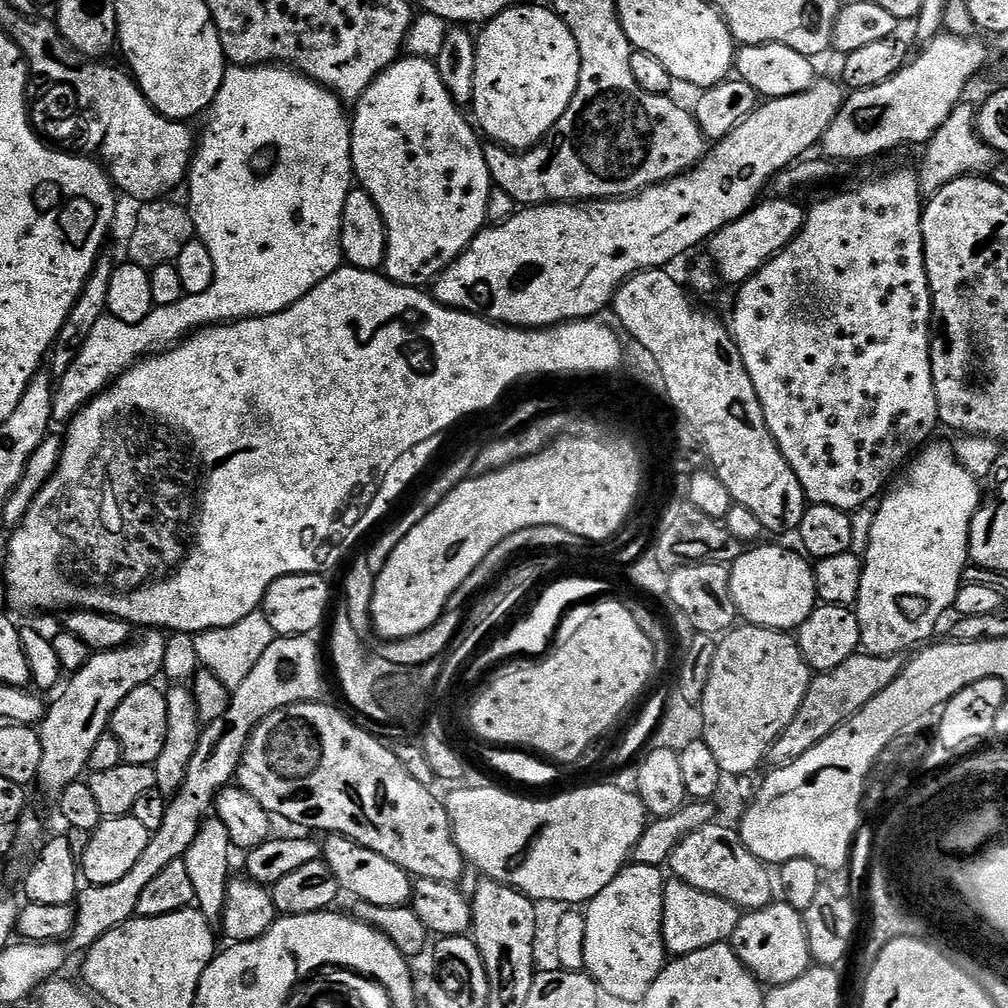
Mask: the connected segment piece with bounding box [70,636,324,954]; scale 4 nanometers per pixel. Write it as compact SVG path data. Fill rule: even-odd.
M282 636L272 641L266 654L258 658L258 666L250 670L246 682L231 693L229 709L224 718L209 723L201 731L185 778L167 805L162 826L151 833L146 850L142 858L138 858L134 870L118 878L118 882L81 887L74 901L76 925L70 937L70 944L77 948L77 953L87 952L98 938L102 938L102 934L110 934L110 930L133 919L142 890L146 890L148 883L160 871L166 870L170 862L184 859L202 823L213 811L216 795L237 779L252 731L270 714L286 706L311 704L323 697L320 695L324 692L324 668L320 665L320 648L314 641L312 636Z

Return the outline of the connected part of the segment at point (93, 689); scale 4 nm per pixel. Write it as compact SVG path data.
M148 630L144 637L133 639L109 652L98 652L92 655L90 662L82 670L71 673L72 680L59 693L53 704L47 705L43 720L38 725L42 742L42 766L38 766L35 783L46 795L58 798L66 786L81 779L88 772L90 753L98 738L109 731L114 710L138 686L150 684L163 673L166 662L166 648L169 637L160 630Z

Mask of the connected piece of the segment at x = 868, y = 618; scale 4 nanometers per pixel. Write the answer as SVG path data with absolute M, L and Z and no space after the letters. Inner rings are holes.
M929 443L915 453L899 479L883 493L880 509L877 507L872 517L868 548L862 557L862 586L854 605L860 627L860 647L871 656L898 656L907 653L907 648L915 649L931 641L936 623L947 608L949 611L955 605L964 570L970 564L968 535L982 503L982 492L980 496L977 477L971 476L966 466L958 462L955 451L949 445L947 448L936 443Z

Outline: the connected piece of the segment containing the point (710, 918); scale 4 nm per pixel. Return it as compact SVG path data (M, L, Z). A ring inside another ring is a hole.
M675 878L669 879L664 885L662 912L665 953L675 958L694 954L694 950L706 950L706 946L731 941L734 930L738 930L741 915L741 909L726 902L726 898L718 898L714 894L694 890L694 886L683 884L681 880Z

